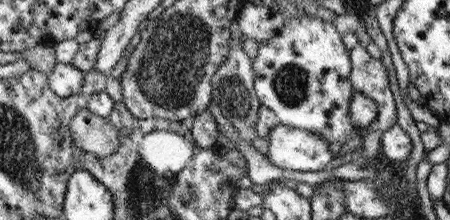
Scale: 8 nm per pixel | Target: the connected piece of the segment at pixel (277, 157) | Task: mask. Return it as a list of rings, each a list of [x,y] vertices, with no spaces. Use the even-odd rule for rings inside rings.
[[[277,124],[267,134],[267,158],[273,166],[284,170],[315,172],[329,169],[334,162],[333,150],[315,134],[299,128]]]

